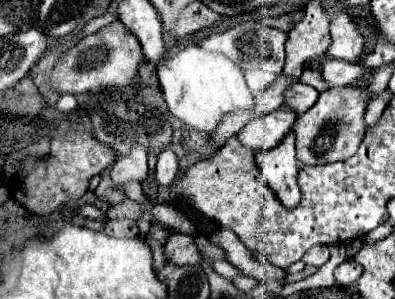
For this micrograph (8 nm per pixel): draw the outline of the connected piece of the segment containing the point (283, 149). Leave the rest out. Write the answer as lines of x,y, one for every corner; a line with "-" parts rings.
290,132
274,150
258,152
256,164
264,180
268,182
268,186
280,200
280,204
286,206
288,210
296,208
302,194
296,182
300,166
298,166
296,150
294,150
294,132

